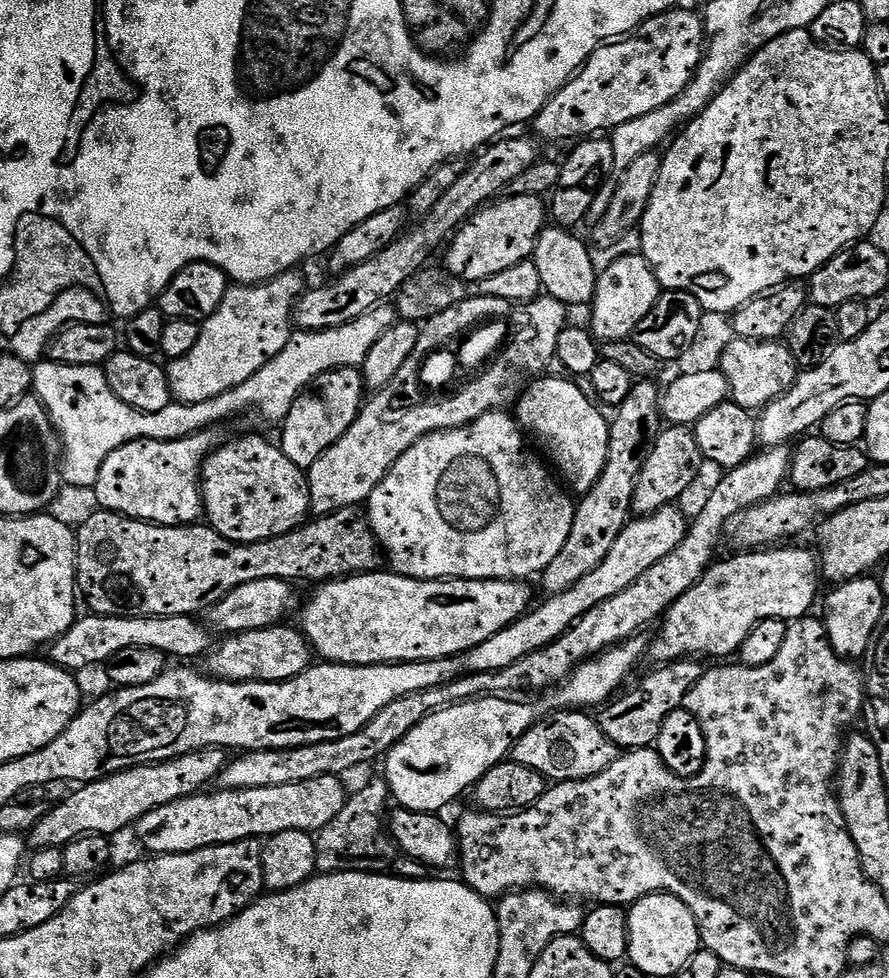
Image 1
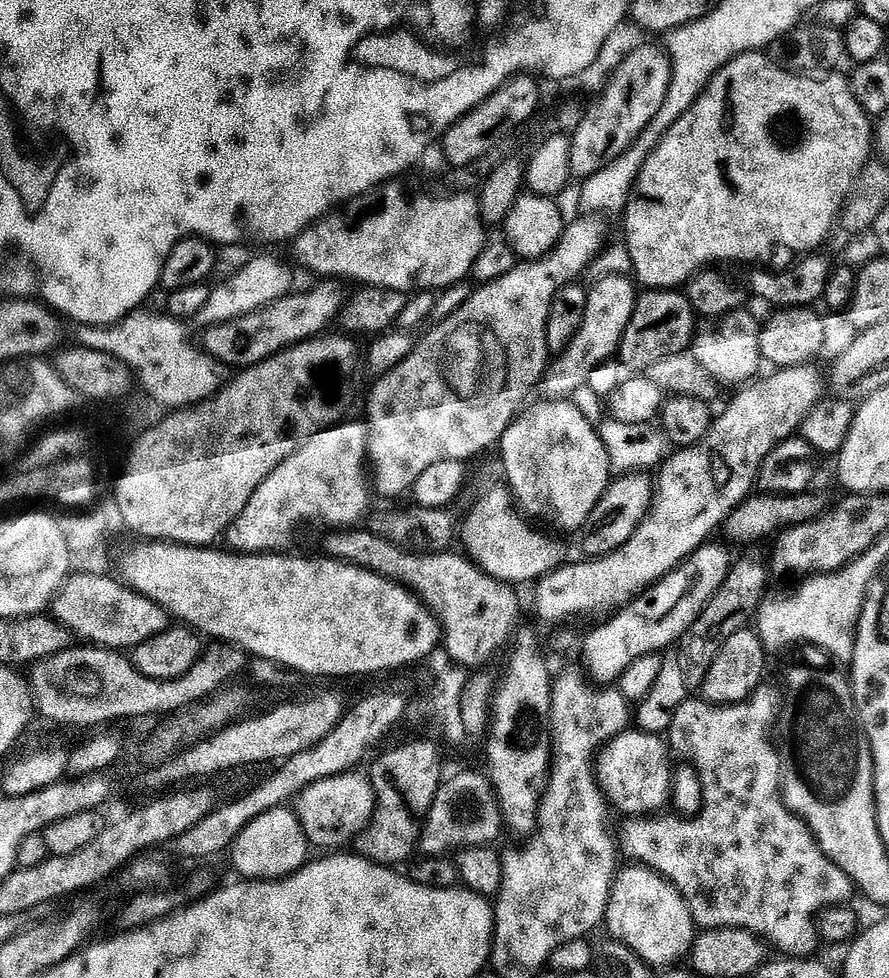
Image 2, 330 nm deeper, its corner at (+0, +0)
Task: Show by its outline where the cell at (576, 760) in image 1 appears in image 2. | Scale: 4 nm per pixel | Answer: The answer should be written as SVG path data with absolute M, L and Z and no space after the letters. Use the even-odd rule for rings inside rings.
M629 730L604 745L596 757L596 780L609 805L628 818L648 818L667 809L672 794L674 763L659 735Z

